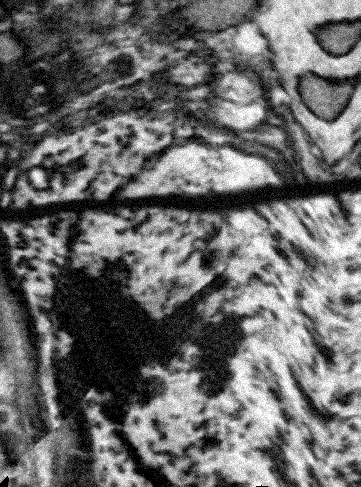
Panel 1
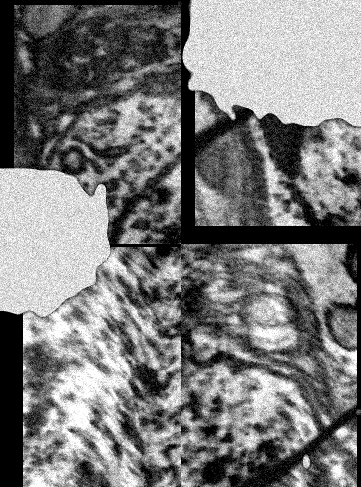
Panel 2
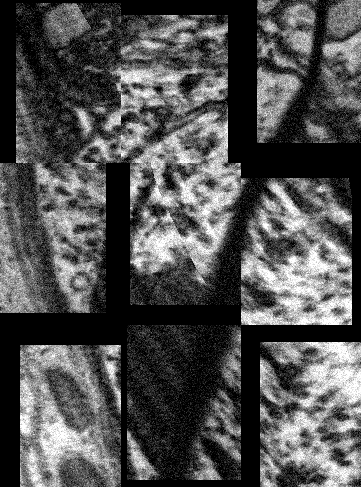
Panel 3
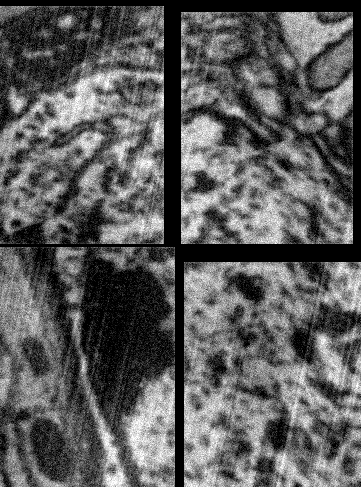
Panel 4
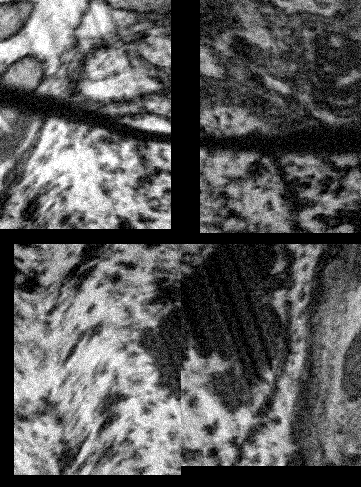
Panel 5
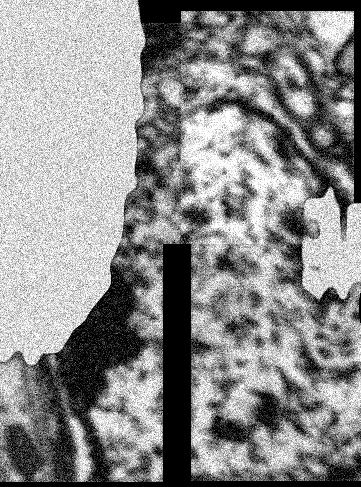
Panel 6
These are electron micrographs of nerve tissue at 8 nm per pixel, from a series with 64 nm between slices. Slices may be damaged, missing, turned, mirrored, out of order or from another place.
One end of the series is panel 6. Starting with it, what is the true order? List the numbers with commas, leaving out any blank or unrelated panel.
6, 4, 3, 2, 1, 5

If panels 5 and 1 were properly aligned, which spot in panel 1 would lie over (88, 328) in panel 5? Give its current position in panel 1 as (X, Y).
(300, 324)

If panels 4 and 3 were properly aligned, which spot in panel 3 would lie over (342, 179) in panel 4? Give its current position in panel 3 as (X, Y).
(310, 129)

